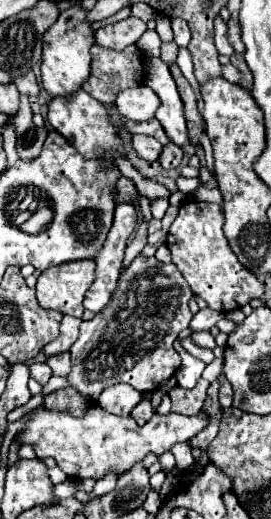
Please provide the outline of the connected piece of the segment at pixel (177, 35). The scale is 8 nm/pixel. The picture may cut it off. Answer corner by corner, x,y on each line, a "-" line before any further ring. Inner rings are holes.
171,19
171,29
173,29
173,41
179,47
187,47
191,40
191,32
185,21
179,19

